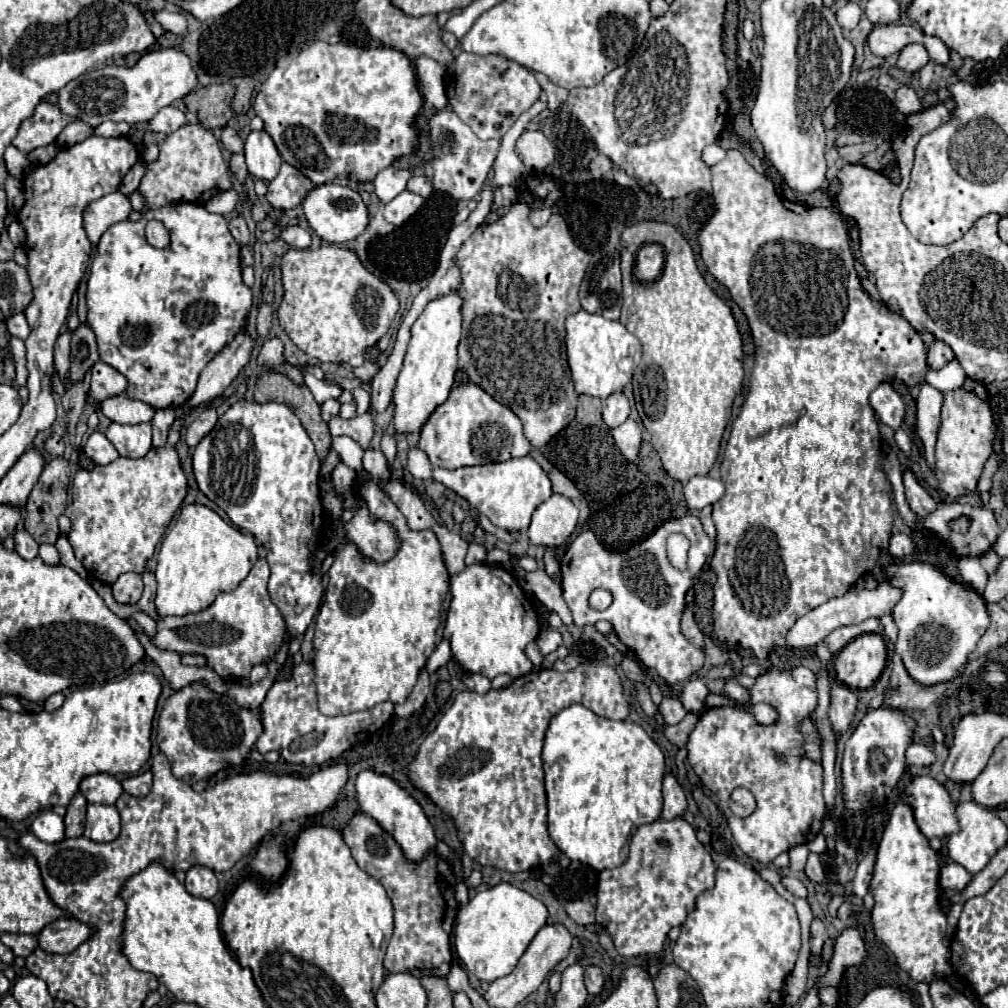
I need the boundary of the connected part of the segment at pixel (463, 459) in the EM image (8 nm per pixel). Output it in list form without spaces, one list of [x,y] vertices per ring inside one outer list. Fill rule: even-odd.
[[[473,383],[455,387],[449,399],[431,413],[429,421],[421,429],[419,447],[427,453],[435,467],[447,469],[481,465],[487,461],[507,461],[513,457],[523,457],[531,449],[517,415]]]

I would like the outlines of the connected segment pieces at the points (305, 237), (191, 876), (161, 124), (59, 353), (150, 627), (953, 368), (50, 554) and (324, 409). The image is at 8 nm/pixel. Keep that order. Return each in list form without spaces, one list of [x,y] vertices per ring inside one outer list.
[[[287,227],[281,237],[293,247],[293,249],[307,249],[311,245],[311,233],[303,227]]]
[[[195,865],[187,871],[185,877],[185,889],[195,895],[195,897],[203,897],[203,899],[211,899],[217,893],[217,877],[209,867],[203,865]]]
[[[169,105],[163,107],[151,121],[149,121],[149,129],[157,131],[157,133],[173,133],[175,129],[179,129],[181,125],[185,125],[185,113],[179,111],[177,107]]]
[[[65,331],[57,337],[55,343],[55,369],[59,373],[59,379],[63,381],[65,387],[69,387],[67,383],[67,371],[69,371],[69,343],[71,343],[71,331]]]
[[[137,611],[135,615],[133,615],[133,619],[143,627],[143,631],[145,631],[145,635],[147,637],[151,637],[153,639],[153,635],[157,633],[155,631],[155,621],[149,617],[149,615],[145,615],[145,613],[141,613],[141,611]]]
[[[951,361],[949,365],[945,365],[939,371],[927,371],[925,381],[939,389],[939,391],[955,391],[957,387],[961,387],[961,383],[967,379],[965,371],[961,369],[961,365],[957,361]]]
[[[39,545],[39,557],[47,563],[47,565],[57,565],[59,563],[59,553],[55,549],[55,545]]]
[[[329,399],[327,403],[323,403],[321,405],[321,417],[323,417],[323,421],[329,421],[331,417],[337,417],[339,415],[339,407],[341,407],[341,403],[335,401],[335,399]]]

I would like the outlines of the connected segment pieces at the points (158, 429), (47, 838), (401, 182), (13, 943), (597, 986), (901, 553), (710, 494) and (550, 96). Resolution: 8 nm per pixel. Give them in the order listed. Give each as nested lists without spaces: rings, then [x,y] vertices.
[[[171,407],[167,409],[157,409],[155,417],[151,419],[153,425],[153,447],[161,447],[167,441],[167,433],[169,433],[169,425],[173,423],[175,413]]]
[[[43,811],[31,825],[31,833],[45,843],[59,843],[65,839],[65,823],[53,811]]]
[[[389,165],[389,167],[381,169],[373,179],[377,197],[383,203],[389,203],[393,197],[397,197],[407,187],[409,177],[411,177],[409,169],[397,169],[395,165]]]
[[[5,933],[5,935],[1,935],[1,941],[3,941],[3,945],[7,945],[15,955],[21,955],[21,957],[31,955],[31,953],[39,947],[35,935],[15,935],[15,933]]]
[[[585,965],[585,985],[591,995],[597,995],[603,989],[603,973],[597,965]]]
[[[895,533],[889,541],[889,553],[897,559],[905,559],[913,553],[913,541],[905,533]]]
[[[693,477],[683,487],[683,495],[689,509],[703,509],[717,503],[725,495],[725,485],[721,479],[713,477]]]
[[[533,71],[533,75],[537,77],[539,85],[541,85],[541,87],[543,87],[543,91],[547,93],[547,103],[549,103],[549,109],[559,109],[559,107],[563,105],[563,101],[567,99],[567,89],[563,89],[563,87],[559,87],[559,85],[551,83],[551,81],[549,81],[543,73]]]

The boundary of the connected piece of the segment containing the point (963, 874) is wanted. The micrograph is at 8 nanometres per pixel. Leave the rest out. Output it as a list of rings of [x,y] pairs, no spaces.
[[[949,863],[941,869],[941,887],[943,889],[963,891],[969,881],[971,881],[971,873],[967,873],[959,863]]]

